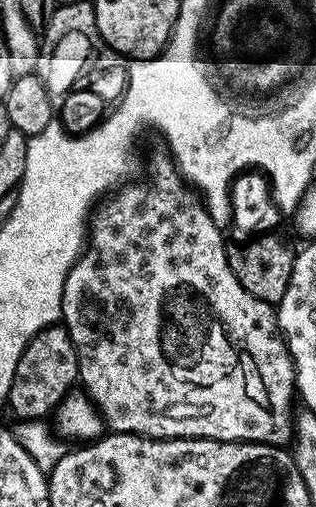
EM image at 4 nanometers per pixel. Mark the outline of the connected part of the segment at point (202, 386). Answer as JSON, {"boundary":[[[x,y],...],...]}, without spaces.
{"boundary":[[[166,151],[163,152],[153,153],[151,161],[147,164],[151,184],[124,183],[122,186],[116,187],[94,209],[89,220],[89,235],[85,241],[83,254],[65,278],[61,323],[66,328],[69,338],[73,338],[73,346],[77,350],[78,383],[85,395],[94,402],[95,407],[99,410],[99,415],[103,417],[104,425],[111,432],[150,436],[153,440],[196,439],[286,445],[293,436],[291,399],[296,399],[297,389],[295,387],[295,363],[291,360],[287,342],[279,330],[279,317],[276,309],[272,305],[261,302],[261,298],[253,298],[253,294],[249,294],[245,290],[245,286],[241,286],[241,282],[237,282],[227,261],[227,244],[225,239],[223,240],[224,229],[213,222],[202,199],[188,187],[183,177],[180,176],[174,159]]]}

